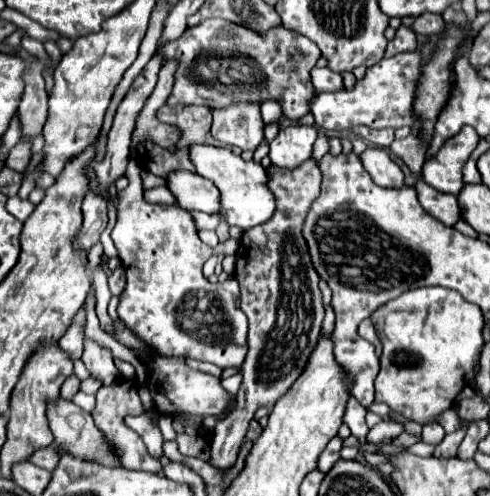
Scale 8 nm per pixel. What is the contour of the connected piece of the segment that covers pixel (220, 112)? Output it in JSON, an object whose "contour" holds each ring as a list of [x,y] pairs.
{"contour":[[[234,102],[226,108],[216,108],[212,110],[214,122],[212,122],[212,136],[230,146],[238,146],[242,150],[256,150],[258,144],[264,140],[264,122],[260,114],[260,104],[256,102]]]}

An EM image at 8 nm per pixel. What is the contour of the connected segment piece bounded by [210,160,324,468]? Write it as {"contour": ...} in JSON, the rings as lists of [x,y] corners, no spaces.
{"contour":[[[306,160],[302,166],[296,166],[294,170],[282,170],[280,166],[272,164],[268,168],[268,186],[276,194],[276,210],[268,222],[246,230],[240,238],[240,248],[236,252],[236,258],[244,266],[236,268],[234,276],[242,292],[240,310],[248,316],[248,354],[242,364],[244,380],[236,396],[236,408],[214,426],[214,438],[210,446],[212,446],[212,466],[216,468],[234,466],[240,446],[242,446],[242,438],[246,438],[248,422],[254,418],[256,410],[260,406],[274,406],[278,398],[282,398],[282,394],[290,390],[290,386],[298,380],[298,376],[306,368],[306,362],[320,340],[320,328],[324,320],[324,306],[322,306],[322,298],[318,290],[320,278],[316,270],[312,268],[310,254],[300,232],[310,204],[320,194],[320,180],[322,180],[322,174],[314,160]]]}

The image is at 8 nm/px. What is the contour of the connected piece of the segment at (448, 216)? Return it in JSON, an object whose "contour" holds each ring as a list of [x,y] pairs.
{"contour":[[[424,180],[416,182],[416,192],[418,192],[418,202],[420,206],[434,218],[438,218],[446,226],[454,226],[454,222],[460,218],[460,208],[456,202],[454,194],[444,194],[428,186]]]}

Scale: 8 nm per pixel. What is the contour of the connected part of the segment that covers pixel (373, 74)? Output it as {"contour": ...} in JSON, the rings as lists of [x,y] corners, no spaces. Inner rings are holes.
{"contour":[[[418,52],[396,54],[392,58],[384,58],[378,64],[370,66],[366,76],[358,80],[352,90],[316,94],[316,98],[310,104],[312,114],[316,118],[316,126],[324,130],[350,130],[354,126],[416,128],[418,114],[414,114],[414,90],[418,90],[422,64],[424,64],[424,58]]]}

